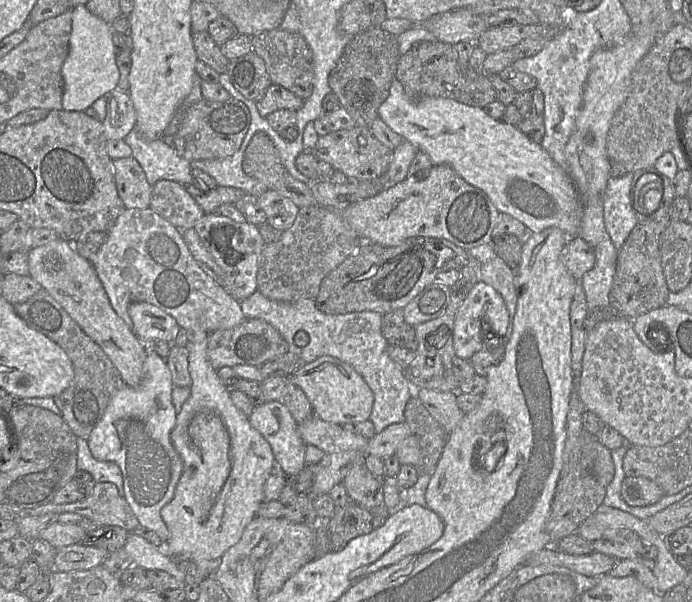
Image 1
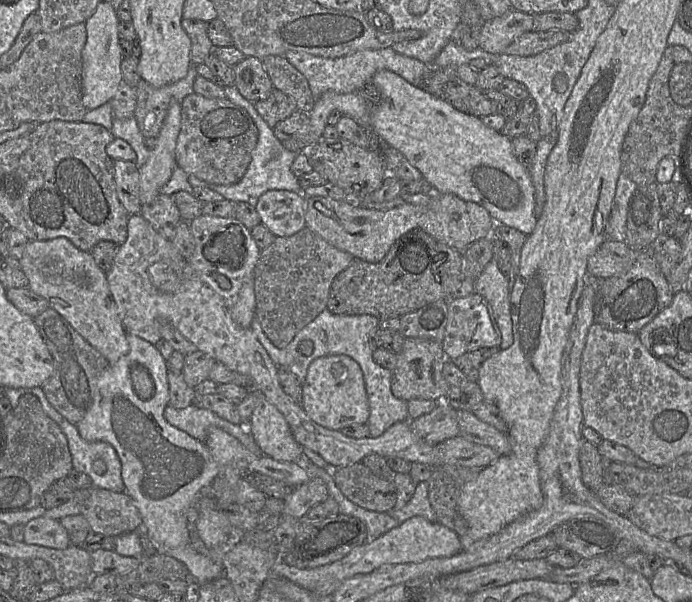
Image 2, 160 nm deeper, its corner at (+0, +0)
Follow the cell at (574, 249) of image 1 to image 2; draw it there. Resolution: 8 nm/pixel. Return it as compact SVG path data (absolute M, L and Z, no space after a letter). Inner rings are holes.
M605 239L587 261L587 272L606 279L626 272L636 259L636 252L624 242Z

